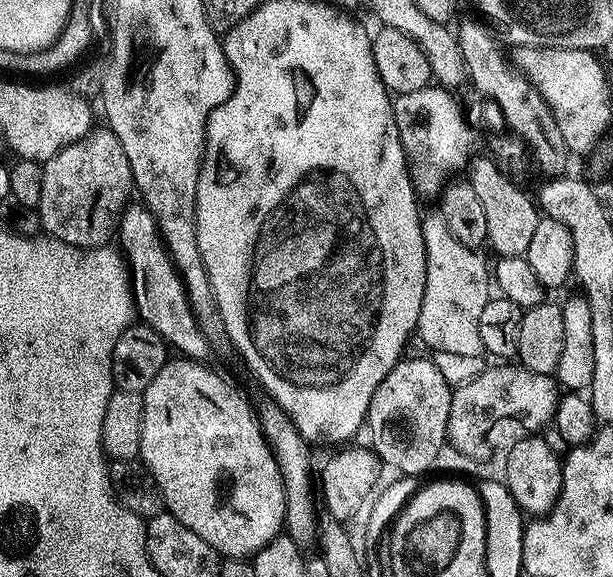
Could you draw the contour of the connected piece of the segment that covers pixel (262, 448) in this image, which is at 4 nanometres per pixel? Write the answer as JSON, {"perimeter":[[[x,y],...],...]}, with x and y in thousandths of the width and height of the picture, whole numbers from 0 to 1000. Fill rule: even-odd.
{"perimeter":[[[303,619],[281,620],[266,634],[263,646],[256,646],[256,653],[250,653],[250,667],[243,667],[233,676],[230,681],[233,688],[233,742],[230,744],[227,795],[240,808],[243,820],[250,820],[256,841],[266,849],[266,870],[271,884],[277,886],[282,896],[289,896],[289,903],[295,903],[295,910],[315,917],[315,924],[321,924],[321,931],[341,938],[341,945],[347,945],[347,951],[361,965],[401,969],[414,965],[427,948],[439,945],[439,938],[445,938],[463,919],[468,903],[468,863],[462,846],[462,828],[458,813],[449,797],[449,787],[442,783],[436,759],[429,756],[429,745],[423,742],[423,728],[411,700],[408,705],[396,693],[395,681],[380,666],[369,664],[354,645],[343,643],[336,636],[338,633],[336,627]]]}

